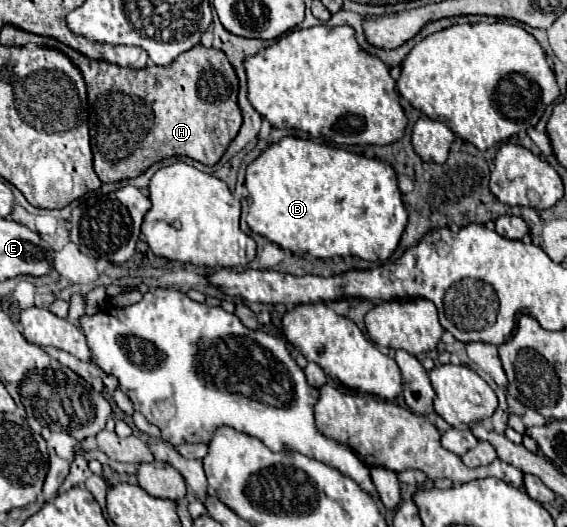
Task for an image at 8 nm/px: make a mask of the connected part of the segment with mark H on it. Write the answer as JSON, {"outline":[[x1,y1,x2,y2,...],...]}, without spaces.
{"outline":[[196,45,190,51,184,51,170,67,148,65,144,69,120,67,104,59,90,59,88,55,70,47,64,47,64,51,68,55,74,55,74,63,78,63,86,75,94,171,102,183,138,177,156,161,172,155,186,155,204,165,214,165,220,161,228,143,242,127,242,111,238,105,238,77,232,63,220,49,206,49,204,45]]}

